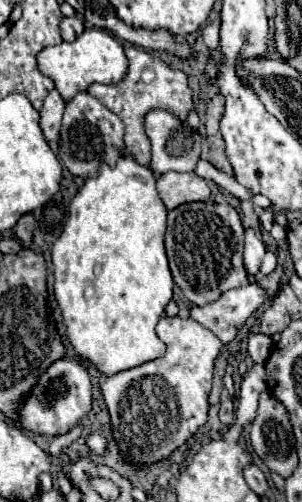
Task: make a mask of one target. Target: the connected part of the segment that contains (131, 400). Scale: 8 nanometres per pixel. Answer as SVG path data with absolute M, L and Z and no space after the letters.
M162 317L156 331L166 343L164 357L106 377L100 387L110 413L112 437L120 455L132 465L166 461L206 423L214 359L222 349L218 337L194 319Z

